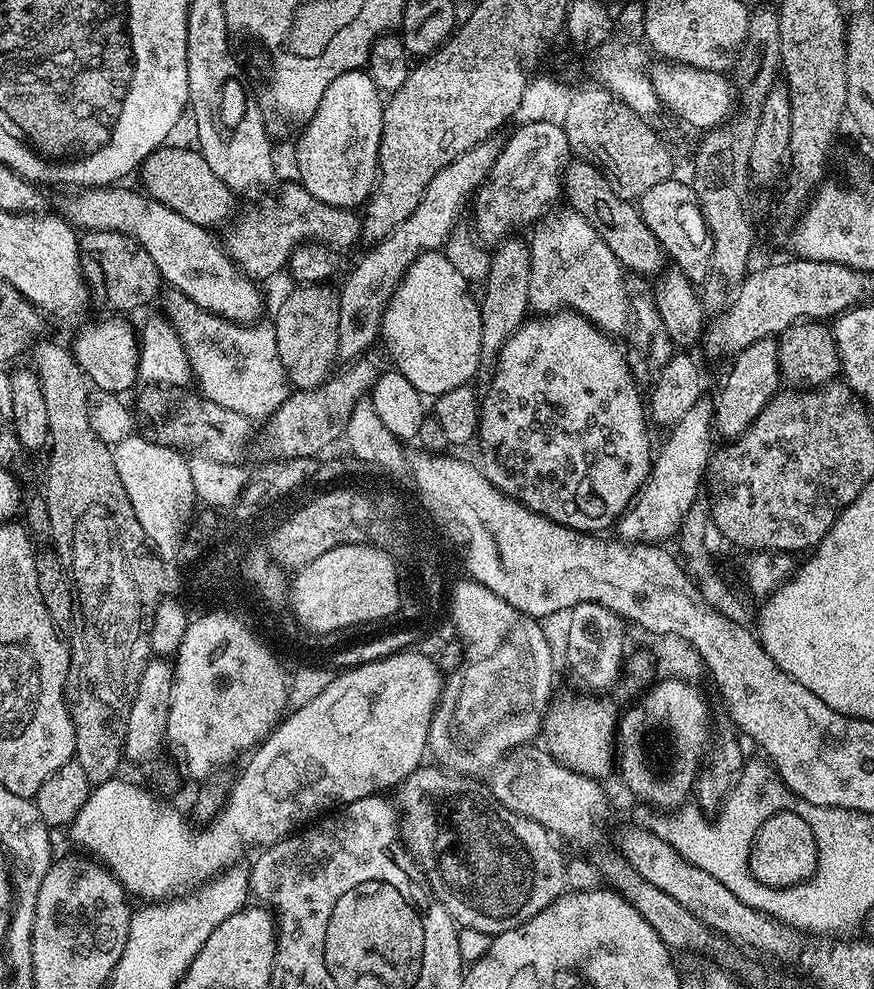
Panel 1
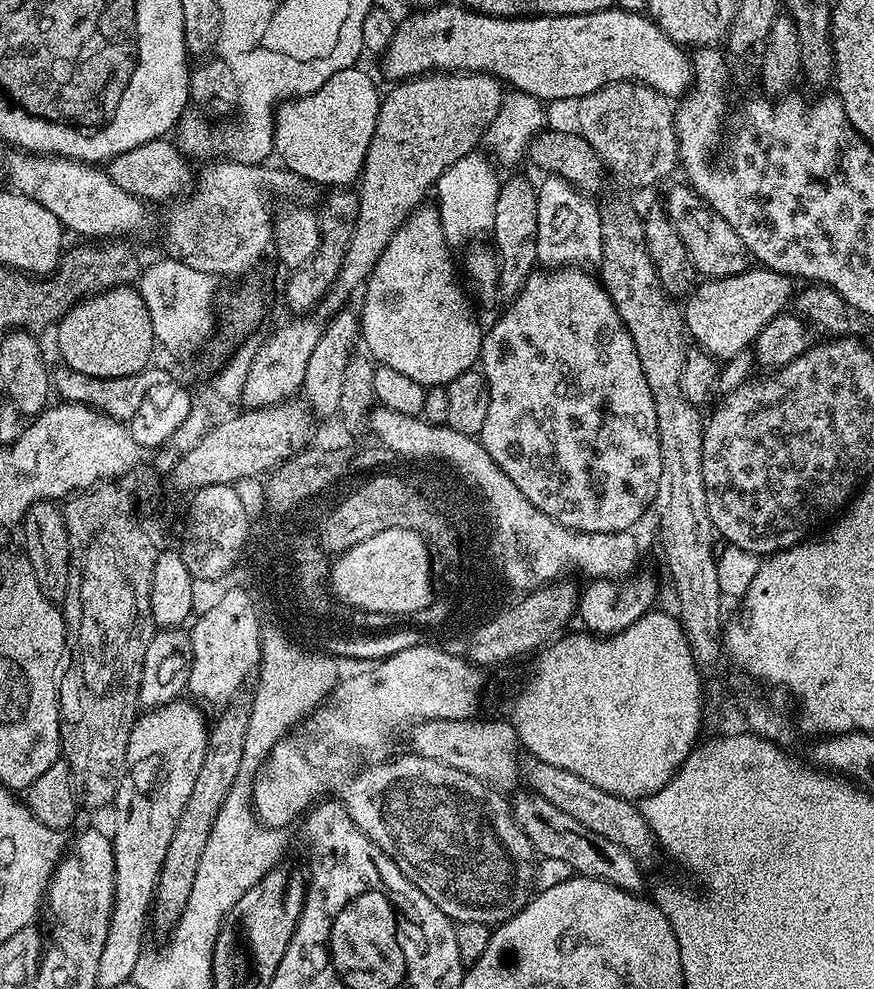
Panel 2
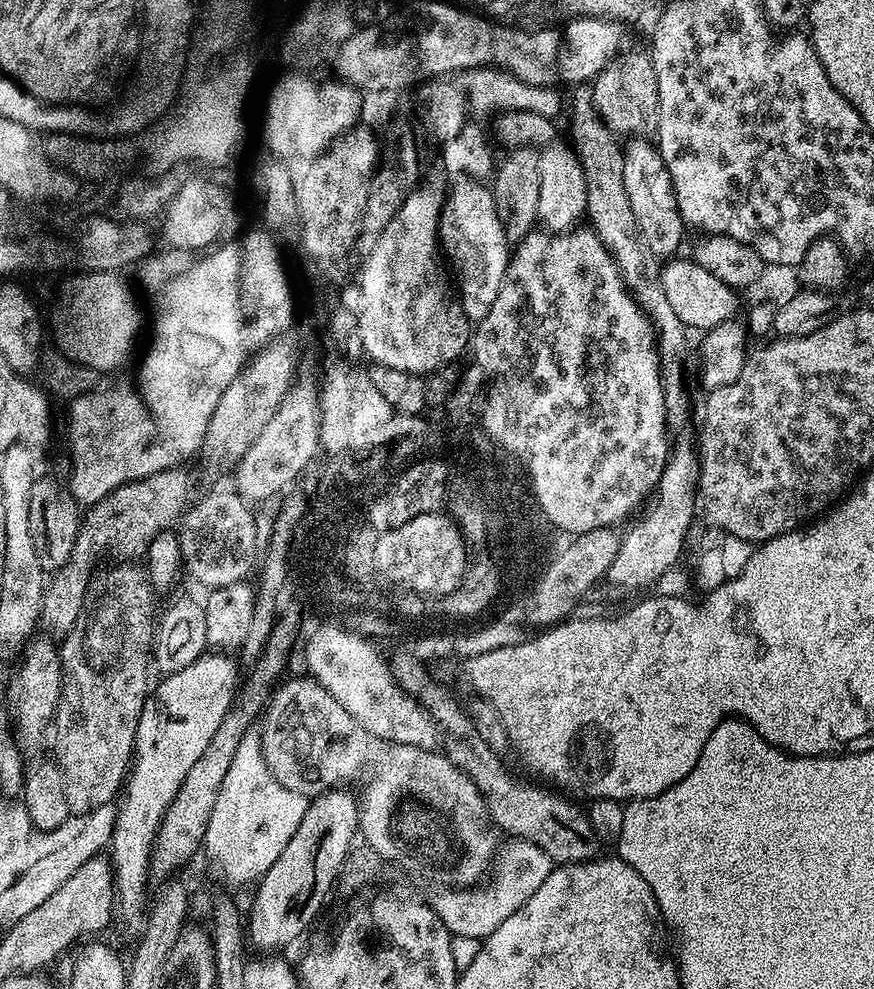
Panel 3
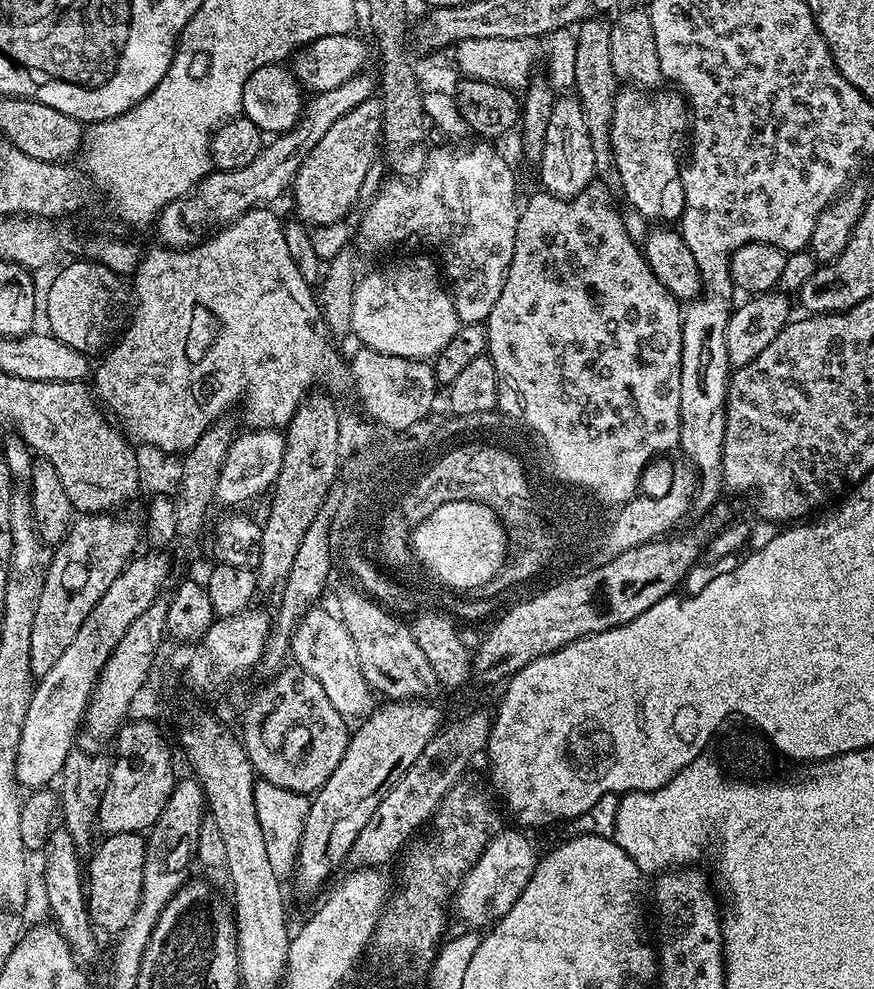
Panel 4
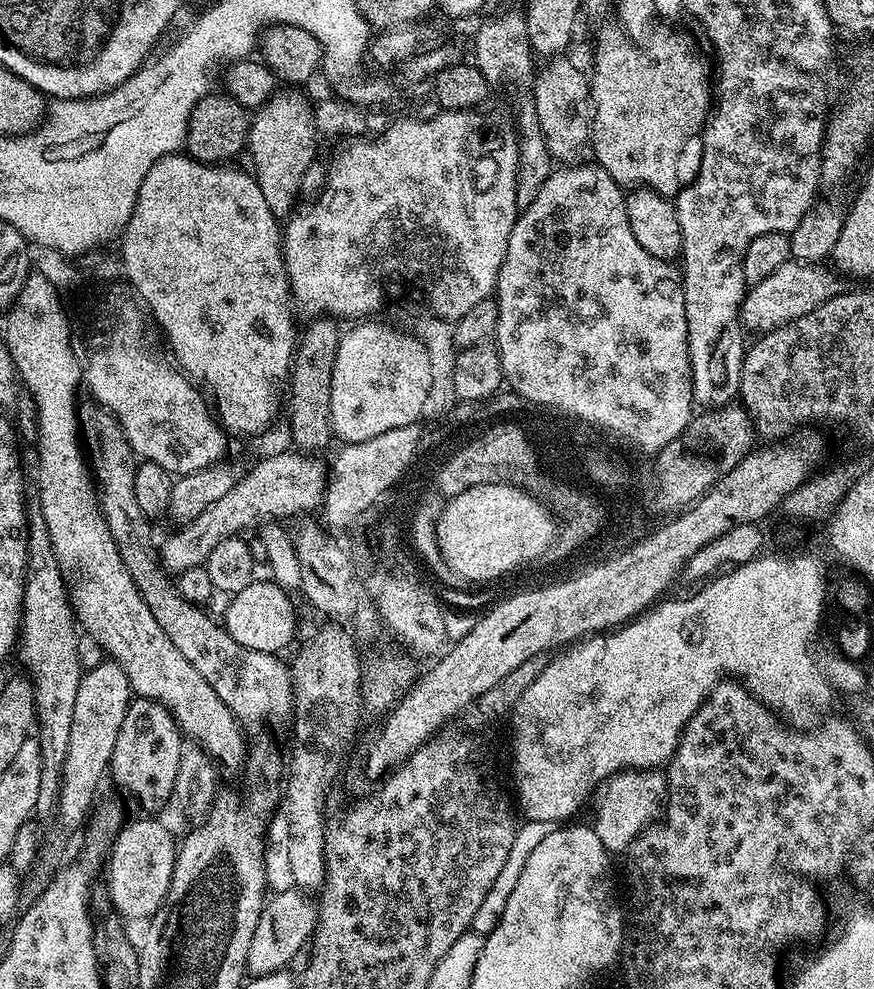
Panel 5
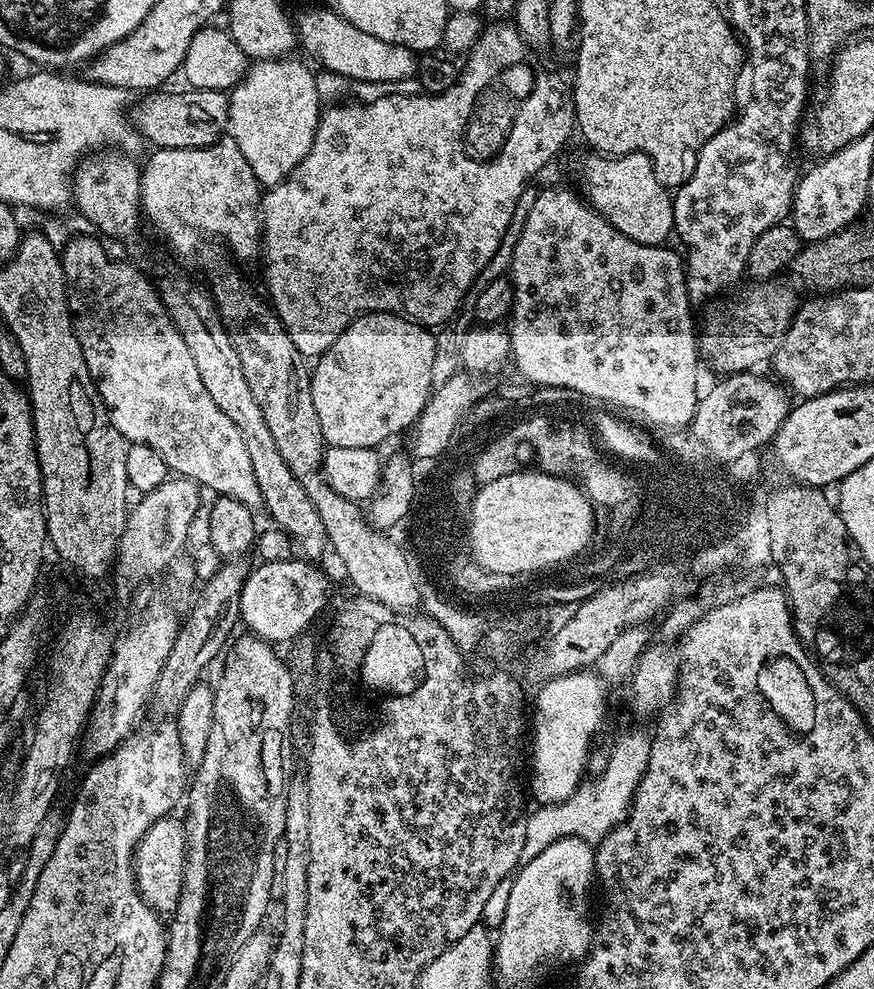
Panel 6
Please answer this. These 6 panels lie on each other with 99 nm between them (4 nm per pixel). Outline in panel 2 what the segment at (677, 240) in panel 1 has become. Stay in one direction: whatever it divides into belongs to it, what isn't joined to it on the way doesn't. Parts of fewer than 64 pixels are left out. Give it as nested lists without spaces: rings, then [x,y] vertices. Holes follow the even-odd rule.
[[[691,186],[683,187],[670,189],[668,201],[663,201],[662,207],[667,212],[674,230],[678,230],[682,246],[686,246],[692,267],[704,278],[737,276],[740,272],[748,271],[750,253],[742,238],[734,234],[734,226],[730,226],[726,218],[719,216]]]

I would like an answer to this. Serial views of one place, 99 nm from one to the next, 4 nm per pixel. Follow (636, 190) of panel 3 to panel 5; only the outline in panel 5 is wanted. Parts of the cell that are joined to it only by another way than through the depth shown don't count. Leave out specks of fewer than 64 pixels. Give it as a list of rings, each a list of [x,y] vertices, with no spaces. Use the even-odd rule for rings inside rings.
[[[656,30],[651,33],[651,40],[652,52],[620,34],[604,36],[597,42],[590,71],[590,107],[593,111],[590,152],[596,155],[593,156],[595,163],[601,164],[616,184],[639,186],[672,198],[682,187],[682,179],[676,173],[680,155],[691,136],[701,135],[714,107],[714,76],[709,61],[707,64],[696,53],[695,46],[682,33]]]

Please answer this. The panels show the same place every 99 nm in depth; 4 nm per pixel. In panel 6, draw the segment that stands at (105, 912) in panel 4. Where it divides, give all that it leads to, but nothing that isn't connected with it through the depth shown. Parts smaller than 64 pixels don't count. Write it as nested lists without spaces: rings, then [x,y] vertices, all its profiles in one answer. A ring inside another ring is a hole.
[[[169,814],[154,822],[143,838],[136,844],[136,888],[140,896],[157,913],[175,913],[182,894],[184,877],[184,854],[187,844],[187,823]]]

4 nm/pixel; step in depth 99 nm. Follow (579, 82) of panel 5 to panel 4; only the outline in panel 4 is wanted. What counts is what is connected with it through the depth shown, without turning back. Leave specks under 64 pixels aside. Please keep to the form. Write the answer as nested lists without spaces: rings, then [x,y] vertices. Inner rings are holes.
[[[557,99],[554,110],[550,110],[550,123],[546,125],[546,146],[542,146],[542,158],[538,165],[543,191],[552,196],[561,196],[568,200],[576,196],[588,184],[593,183],[597,175],[594,162],[594,146],[590,130],[586,126],[584,111],[579,99]]]

